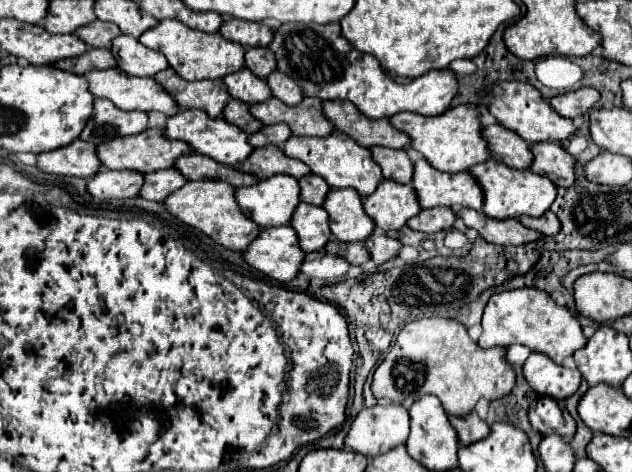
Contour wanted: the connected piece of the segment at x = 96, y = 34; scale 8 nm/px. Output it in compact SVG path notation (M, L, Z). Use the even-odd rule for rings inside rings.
M94 21L90 25L84 25L80 29L74 31L82 41L86 41L92 47L112 47L112 37L120 35L120 29L112 23L104 23L104 21Z

